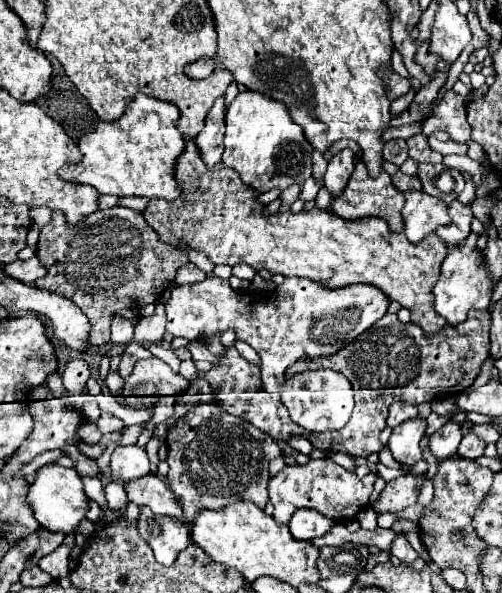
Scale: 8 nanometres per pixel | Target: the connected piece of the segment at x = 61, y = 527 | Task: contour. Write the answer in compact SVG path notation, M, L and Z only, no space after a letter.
M49 463L39 469L37 479L29 487L27 499L29 499L29 505L33 507L35 519L41 523L41 527L45 527L53 533L63 533L63 535L73 533L89 511L89 497L83 491L83 481L81 481L79 473L75 469L61 467L57 463Z

